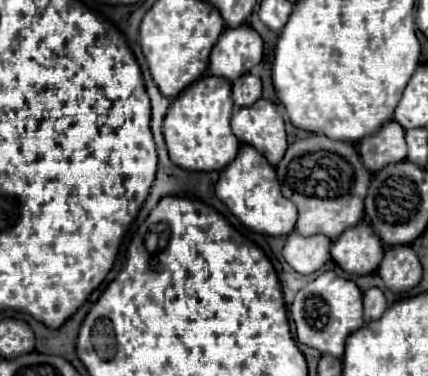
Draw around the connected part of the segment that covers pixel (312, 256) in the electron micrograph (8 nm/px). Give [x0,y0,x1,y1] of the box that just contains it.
[283,233,331,275]

